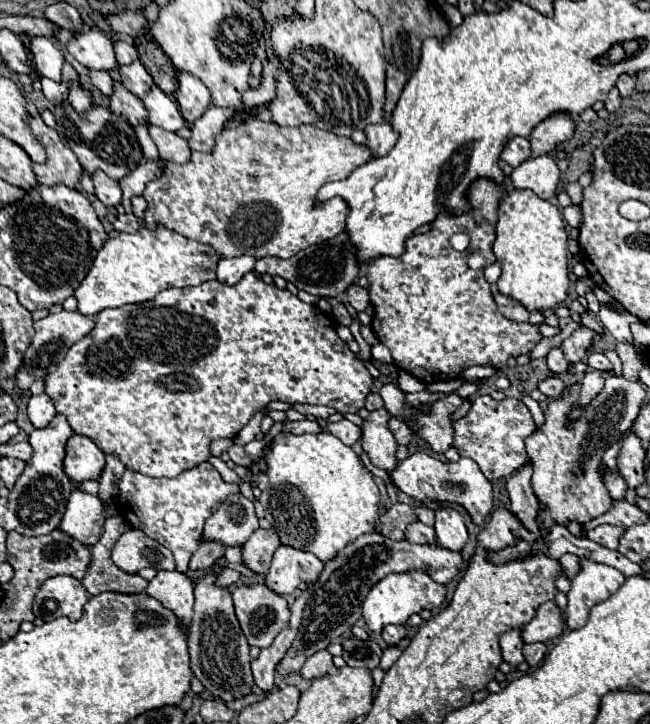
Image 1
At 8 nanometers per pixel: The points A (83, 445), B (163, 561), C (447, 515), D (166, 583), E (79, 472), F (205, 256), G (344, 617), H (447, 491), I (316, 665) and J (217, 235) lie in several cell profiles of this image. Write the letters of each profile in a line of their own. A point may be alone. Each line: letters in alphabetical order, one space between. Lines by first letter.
A E
B
C
D
F
G
H
I
J

